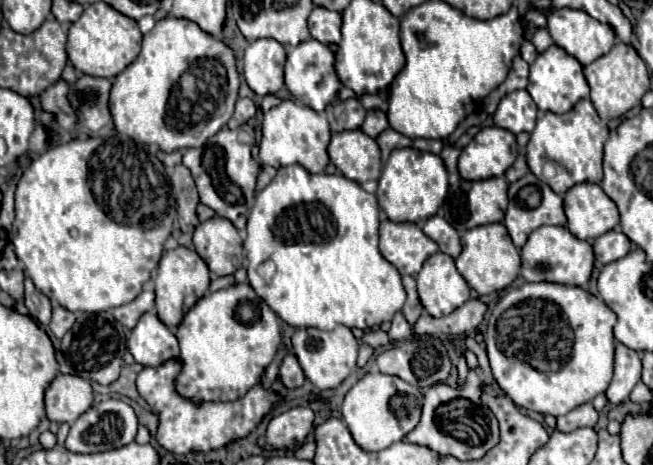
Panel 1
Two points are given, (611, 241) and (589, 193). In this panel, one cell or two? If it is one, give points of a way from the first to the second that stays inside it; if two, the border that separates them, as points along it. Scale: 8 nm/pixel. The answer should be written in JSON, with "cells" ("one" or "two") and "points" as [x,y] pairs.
{"cells":"two","points":[[592,242],[596,238],[598,238],[598,236],[602,236],[602,234],[605,234],[610,230],[615,230],[618,228]]}

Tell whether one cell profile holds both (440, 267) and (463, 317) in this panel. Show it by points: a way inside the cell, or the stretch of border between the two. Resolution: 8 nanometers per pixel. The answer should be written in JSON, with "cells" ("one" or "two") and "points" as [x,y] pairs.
{"cells":"two","points":[[425,311],[433,317],[442,318],[442,316],[449,316],[454,310],[461,308],[462,304],[465,304],[473,297]]}

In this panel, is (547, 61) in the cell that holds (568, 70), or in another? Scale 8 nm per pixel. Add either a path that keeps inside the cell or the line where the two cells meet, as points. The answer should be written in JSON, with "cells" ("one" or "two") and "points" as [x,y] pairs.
{"cells":"one","points":[[558,65]]}

